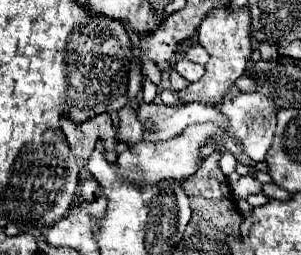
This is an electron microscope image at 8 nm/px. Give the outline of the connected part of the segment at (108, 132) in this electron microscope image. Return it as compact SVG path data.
M98 114L86 122L72 122L70 118L60 118L60 128L66 134L70 148L76 156L90 156L98 138L106 142L106 158L116 160L116 138L112 118L108 114Z

